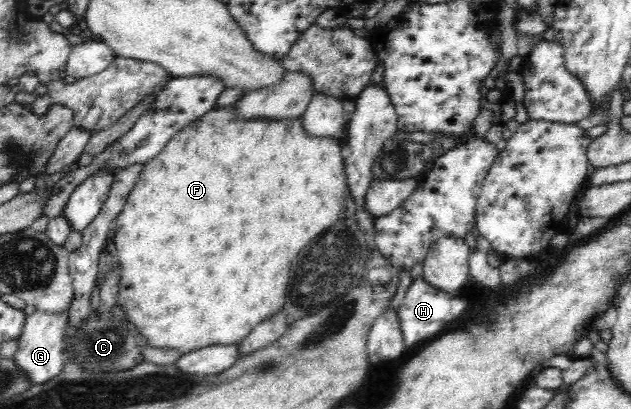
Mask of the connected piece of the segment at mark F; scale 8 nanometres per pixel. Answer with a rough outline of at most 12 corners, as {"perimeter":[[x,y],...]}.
{"perimeter":[[213,107],[113,221],[149,347],[238,345],[339,221],[336,138]]}

